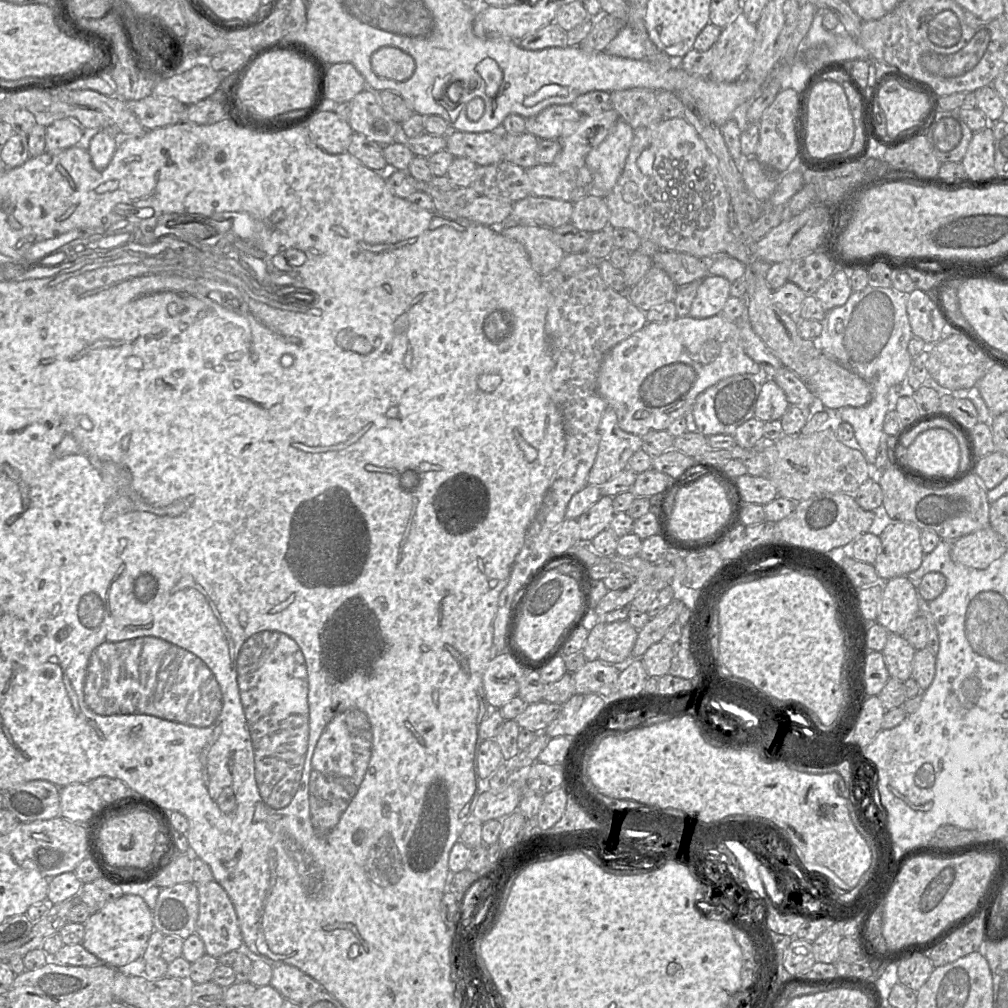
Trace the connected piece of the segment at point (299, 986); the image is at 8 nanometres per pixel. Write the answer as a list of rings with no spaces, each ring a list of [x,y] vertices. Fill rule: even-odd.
[[[291,965],[274,967],[270,985],[285,999],[297,1004],[301,1004],[307,998],[325,991],[319,982]]]

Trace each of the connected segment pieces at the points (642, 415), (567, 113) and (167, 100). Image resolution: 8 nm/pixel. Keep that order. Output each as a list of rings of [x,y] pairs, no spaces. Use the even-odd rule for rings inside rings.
[[[720,314],[709,318],[686,316],[666,323],[647,323],[614,346],[601,364],[598,390],[608,406],[615,411],[620,428],[642,437],[650,432],[666,431],[676,419],[692,411],[699,394],[737,374],[761,376],[761,369],[744,351],[735,321],[729,321]]]
[[[552,105],[525,119],[526,132],[538,139],[559,140],[561,136],[572,134],[580,119],[580,113],[571,105]]]
[[[149,95],[140,100],[125,102],[147,130],[185,121],[187,106],[173,97]]]

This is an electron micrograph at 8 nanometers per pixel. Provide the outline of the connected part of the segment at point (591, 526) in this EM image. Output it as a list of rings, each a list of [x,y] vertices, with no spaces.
[[[602,495],[594,505],[577,518],[580,540],[591,541],[601,531],[608,529],[614,515],[613,497]]]

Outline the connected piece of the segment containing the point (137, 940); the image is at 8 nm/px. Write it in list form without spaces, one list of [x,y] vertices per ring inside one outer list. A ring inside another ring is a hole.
[[[123,894],[108,902],[102,909],[92,912],[84,923],[85,933],[81,944],[104,964],[121,968],[143,957],[150,935],[154,931],[152,910],[139,894]]]

